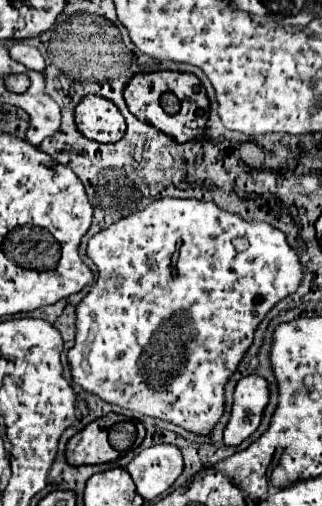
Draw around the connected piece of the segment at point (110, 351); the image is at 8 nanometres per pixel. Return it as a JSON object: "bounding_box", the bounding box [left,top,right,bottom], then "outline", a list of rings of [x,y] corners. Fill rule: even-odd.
{"bounding_box":[68,197,302,435],"outline":[[[164,197],[160,201],[150,203],[144,211],[132,213],[132,215],[112,223],[108,229],[96,233],[88,241],[88,257],[96,263],[96,267],[100,271],[100,277],[98,277],[96,285],[90,289],[90,293],[76,307],[76,343],[68,351],[68,361],[70,361],[70,367],[72,367],[74,383],[78,383],[84,391],[96,393],[100,399],[104,399],[108,403],[116,403],[116,405],[134,409],[134,411],[138,411],[142,415],[160,417],[160,419],[170,421],[174,425],[180,425],[180,427],[184,427],[188,431],[194,431],[198,435],[208,435],[212,431],[212,427],[218,423],[218,419],[220,419],[220,415],[224,411],[224,385],[226,385],[228,377],[236,371],[242,355],[248,351],[248,347],[252,343],[252,337],[254,337],[254,329],[258,327],[258,323],[264,319],[264,315],[278,301],[282,301],[286,295],[296,291],[296,287],[298,287],[298,283],[302,279],[302,267],[300,267],[298,255],[286,243],[286,237],[284,237],[282,231],[270,227],[268,223],[244,221],[244,219],[240,219],[236,215],[230,215],[230,213],[222,211],[214,203],[202,203],[198,199]],[[234,237],[246,237],[250,247],[246,251],[236,251],[234,245],[232,245]],[[176,313],[186,313],[188,315],[188,321],[190,321],[190,325],[194,329],[194,337],[190,341],[188,341],[188,327],[178,327],[178,323],[164,323],[166,319],[174,317]]]}

